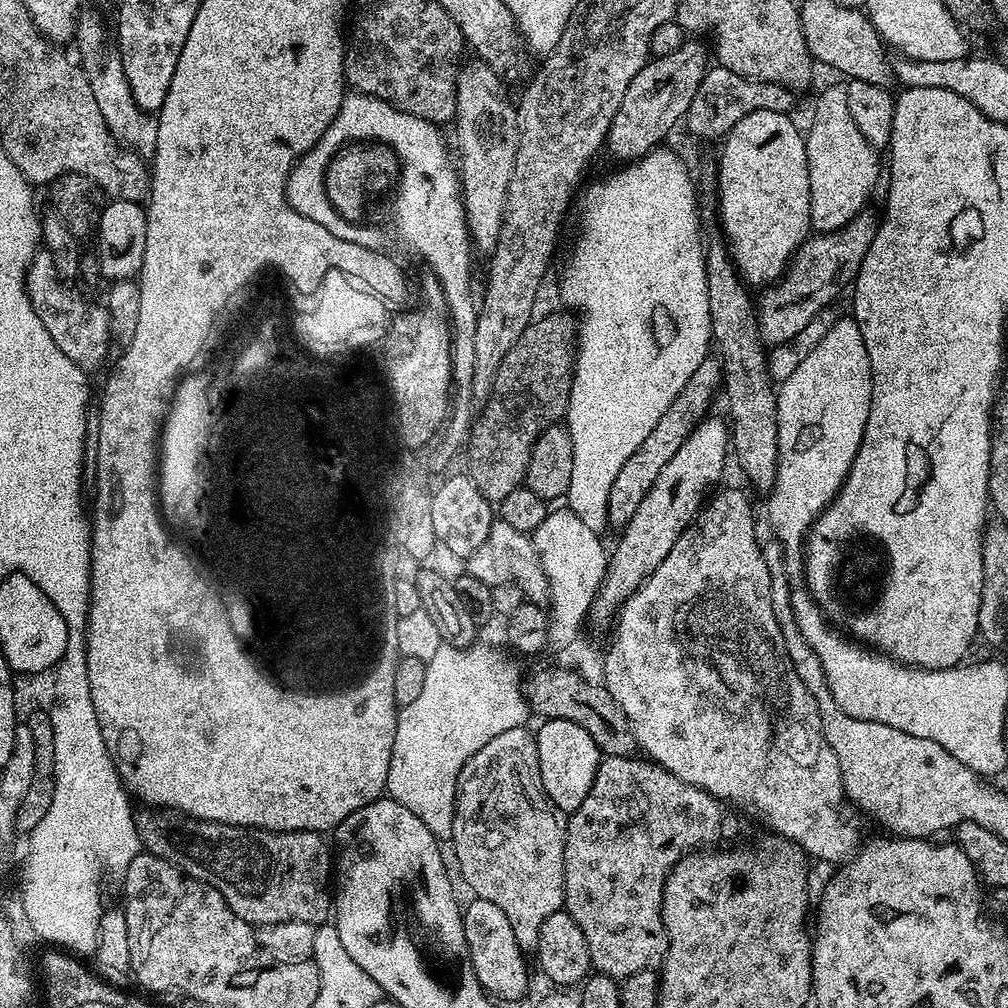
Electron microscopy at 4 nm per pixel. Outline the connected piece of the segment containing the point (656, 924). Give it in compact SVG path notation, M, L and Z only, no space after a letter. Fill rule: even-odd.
M635 755L630 756L604 756L594 774L594 782L590 792L582 801L582 806L571 812L567 817L566 838L564 839L564 907L563 911L578 922L578 930L586 934L586 946L590 950L592 968L599 975L611 976L613 980L622 982L630 974L638 974L642 970L656 970L664 962L664 955L668 949L668 931L664 929L664 920L660 916L660 903L664 893L664 879L670 874L673 866L687 856L689 852L703 849L705 846L720 846L723 840L732 840L740 832L740 820L731 812L725 801L716 799L706 790L694 786L690 782L682 782L674 774L667 772L661 764L647 758L636 760Z

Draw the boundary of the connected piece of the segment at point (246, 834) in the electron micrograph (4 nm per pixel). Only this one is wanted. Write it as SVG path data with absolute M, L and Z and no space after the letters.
M151 806L137 811L136 832L140 835L143 851L153 852L158 858L181 868L195 880L214 884L226 898L228 908L253 926L278 922L306 922L321 925L329 919L334 908L333 893L328 893L328 875L334 868L334 856L324 845L325 837L318 832L271 832L261 828L243 828L229 824L215 824L199 820L175 810L157 810Z

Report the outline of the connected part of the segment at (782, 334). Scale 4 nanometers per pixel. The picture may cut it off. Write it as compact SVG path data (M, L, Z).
M862 210L846 226L809 235L788 261L784 275L759 293L758 323L760 338L765 345L790 342L794 334L806 330L814 314L829 307L833 303L831 300L855 281L866 258L866 250L870 250L870 242L874 242L877 223L877 217L872 217L868 210Z

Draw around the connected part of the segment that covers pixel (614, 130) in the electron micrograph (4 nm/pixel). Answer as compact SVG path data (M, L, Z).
M689 39L681 44L678 50L674 50L674 54L649 59L644 68L638 70L638 74L634 74L634 82L630 82L630 86L626 90L626 98L622 102L622 106L618 106L618 114L614 114L606 141L607 151L612 151L620 162L641 160L653 148L661 147L667 141L664 139L671 134L672 127L679 120L681 123L687 117L690 102L694 102L694 94L698 94L698 86L702 84L702 78L710 67L709 49L707 47L704 49L699 43L703 44L699 39Z

